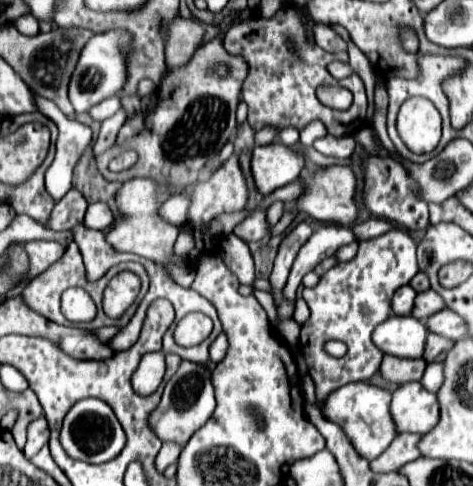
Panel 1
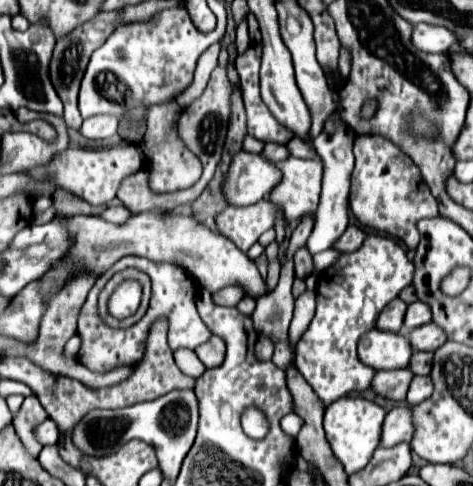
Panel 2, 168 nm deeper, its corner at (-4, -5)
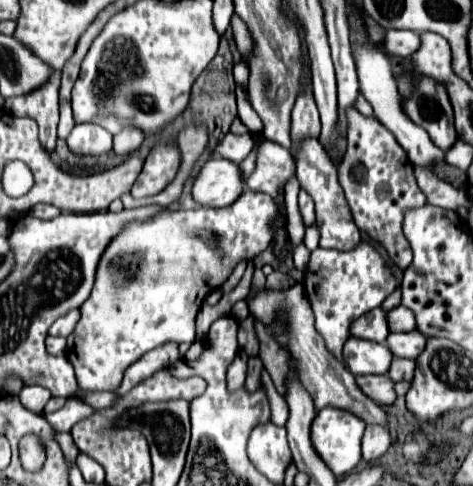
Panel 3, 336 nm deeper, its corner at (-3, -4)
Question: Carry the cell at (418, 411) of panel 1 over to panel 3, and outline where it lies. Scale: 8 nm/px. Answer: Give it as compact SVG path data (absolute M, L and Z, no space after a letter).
M369 425L365 429L363 441L361 441L361 453L363 461L373 461L379 459L391 445L391 435L389 429L383 425Z

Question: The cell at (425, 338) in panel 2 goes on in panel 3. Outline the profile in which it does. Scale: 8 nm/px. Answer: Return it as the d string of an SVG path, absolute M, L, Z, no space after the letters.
M415 331L409 333L389 333L385 345L389 347L389 351L395 357L403 357L403 359L415 359L423 347L425 347L425 335Z

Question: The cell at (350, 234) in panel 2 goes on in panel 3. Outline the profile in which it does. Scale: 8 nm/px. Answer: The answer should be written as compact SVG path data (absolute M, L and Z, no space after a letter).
M309 139L309 143L297 151L297 181L315 201L315 227L319 229L319 247L351 251L361 243L361 233L351 219L349 205L337 183L337 171L323 151L325 149L317 139Z

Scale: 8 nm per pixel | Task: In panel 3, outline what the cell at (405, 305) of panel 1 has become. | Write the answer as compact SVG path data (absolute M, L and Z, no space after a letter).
M381 307L369 311L369 315L361 315L361 319L355 319L353 325L349 327L351 337L357 339L367 339L375 343L385 343L389 335L389 327L385 323L385 311Z

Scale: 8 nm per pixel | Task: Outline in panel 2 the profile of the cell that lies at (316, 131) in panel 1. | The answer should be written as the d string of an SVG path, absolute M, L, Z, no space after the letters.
M326 122L324 130L320 132L320 136L316 136L312 140L316 152L320 154L324 168L326 168L326 176L322 180L322 196L320 196L320 206L318 206L318 216L316 216L316 224L314 230L310 234L310 240L306 244L308 252L314 256L318 252L324 252L328 248L334 248L336 240L344 234L346 226L348 226L348 210L346 210L346 202L348 202L348 192L350 192L350 172L354 168L354 154L352 154L352 144L354 144L354 132L350 132L350 128L346 124L332 124Z

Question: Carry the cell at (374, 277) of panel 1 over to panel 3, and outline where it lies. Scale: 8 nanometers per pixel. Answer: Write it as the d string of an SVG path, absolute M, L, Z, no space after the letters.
M363 241L353 251L333 251L317 247L311 253L307 273L303 277L303 287L315 311L317 331L323 335L329 351L333 351L333 355L343 361L341 347L349 339L351 321L371 311L373 307L379 307L385 297L397 289L397 281L383 257L369 243Z

